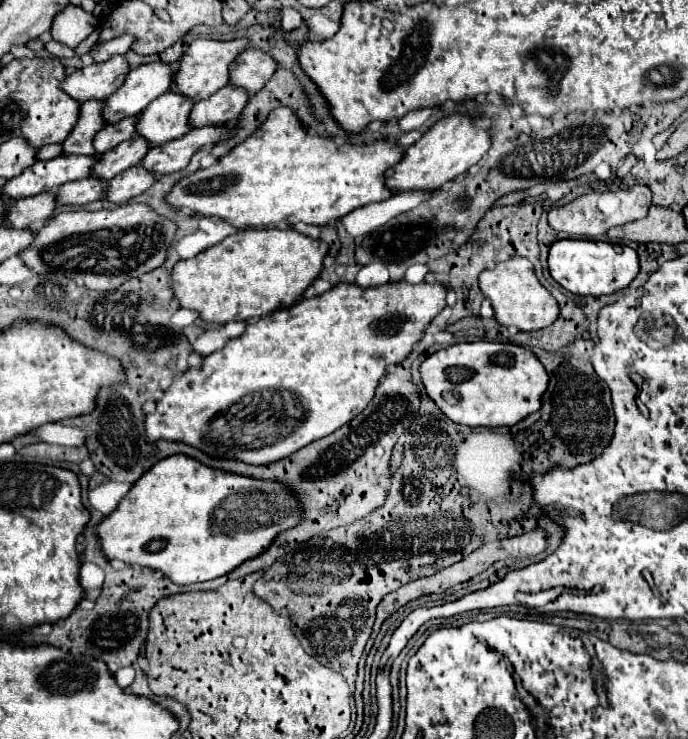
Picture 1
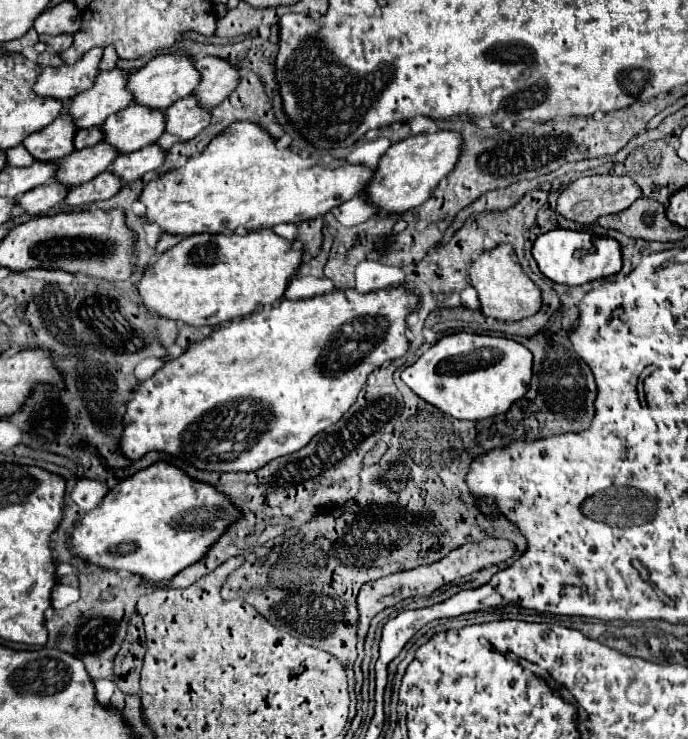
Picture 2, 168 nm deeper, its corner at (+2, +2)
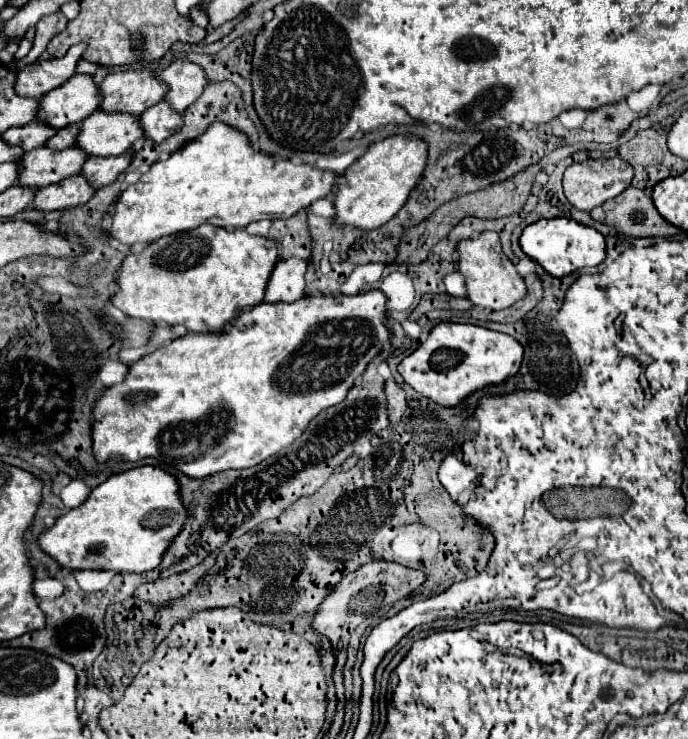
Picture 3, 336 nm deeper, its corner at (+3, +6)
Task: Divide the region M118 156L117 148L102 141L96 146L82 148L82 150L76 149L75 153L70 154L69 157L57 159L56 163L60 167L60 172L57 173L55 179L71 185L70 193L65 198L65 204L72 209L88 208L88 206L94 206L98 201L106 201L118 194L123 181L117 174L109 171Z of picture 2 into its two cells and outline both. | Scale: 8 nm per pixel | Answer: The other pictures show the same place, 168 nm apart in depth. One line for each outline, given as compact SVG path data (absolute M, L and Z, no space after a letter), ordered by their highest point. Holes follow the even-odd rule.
M106 141L82 150L76 149L69 157L57 159L60 172L55 179L71 187L90 182L98 174L109 171L118 156L119 150L107 145Z
M111 171L102 172L90 182L71 187L69 195L66 195L65 204L72 209L88 208L98 201L113 198L122 186L123 181L117 174Z

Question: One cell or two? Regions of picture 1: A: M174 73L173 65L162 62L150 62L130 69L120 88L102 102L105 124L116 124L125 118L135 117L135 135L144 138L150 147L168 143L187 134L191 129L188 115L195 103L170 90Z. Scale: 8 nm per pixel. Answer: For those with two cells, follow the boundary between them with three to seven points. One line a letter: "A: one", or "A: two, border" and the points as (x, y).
A: two, border (169, 90), (158, 95), (136, 118)

